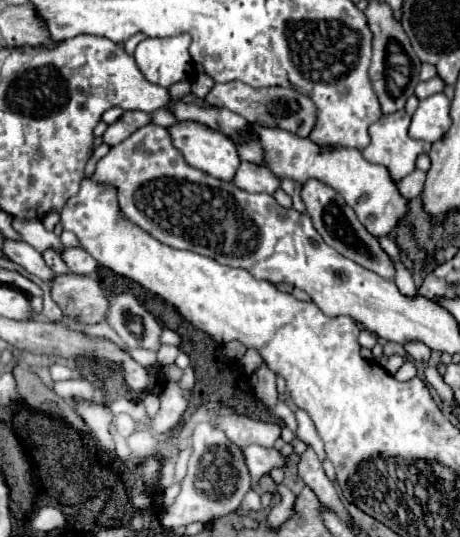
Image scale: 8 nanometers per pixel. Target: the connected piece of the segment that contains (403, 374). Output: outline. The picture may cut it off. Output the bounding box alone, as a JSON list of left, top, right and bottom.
[395,362,417,382]

